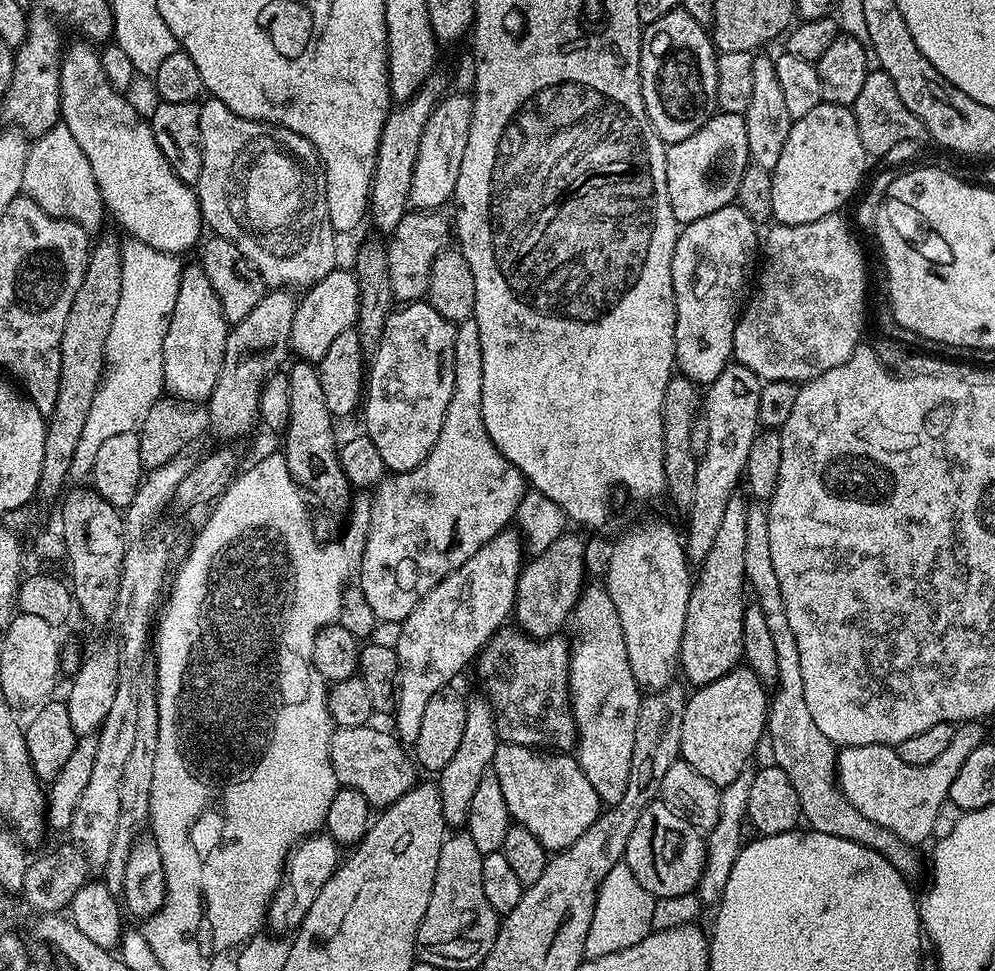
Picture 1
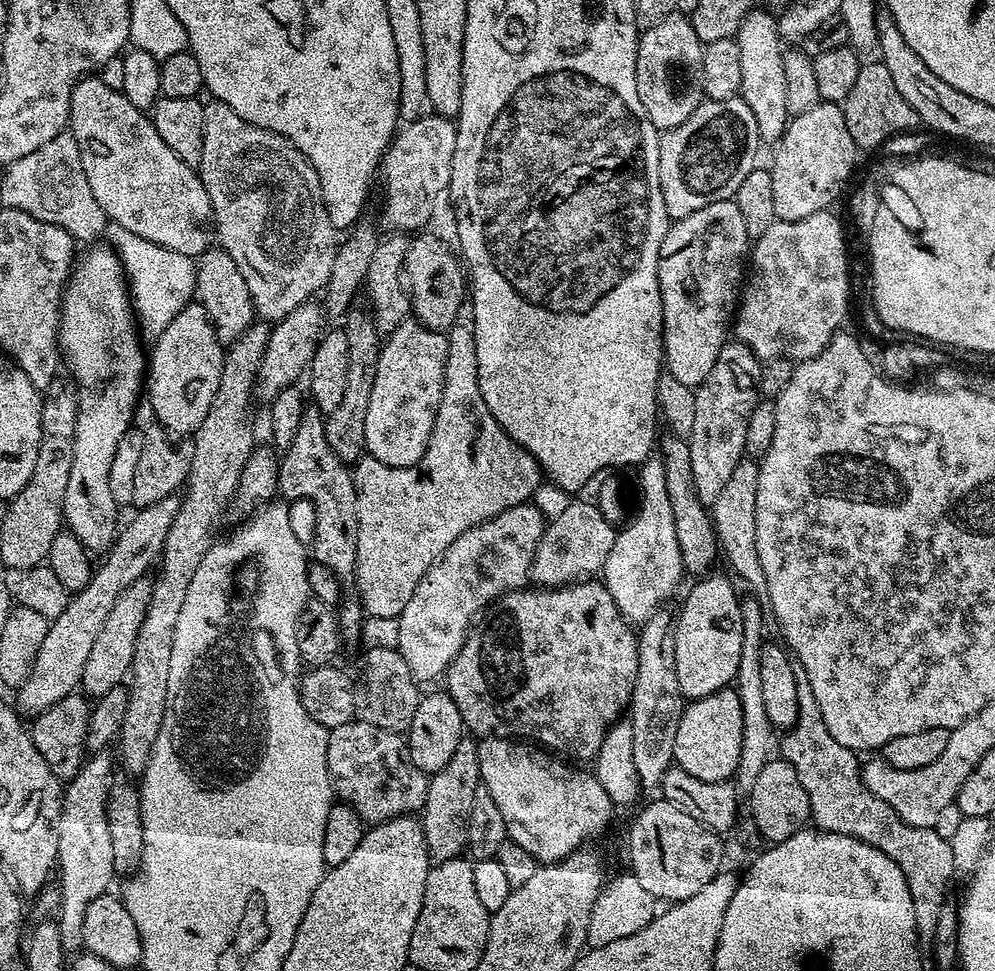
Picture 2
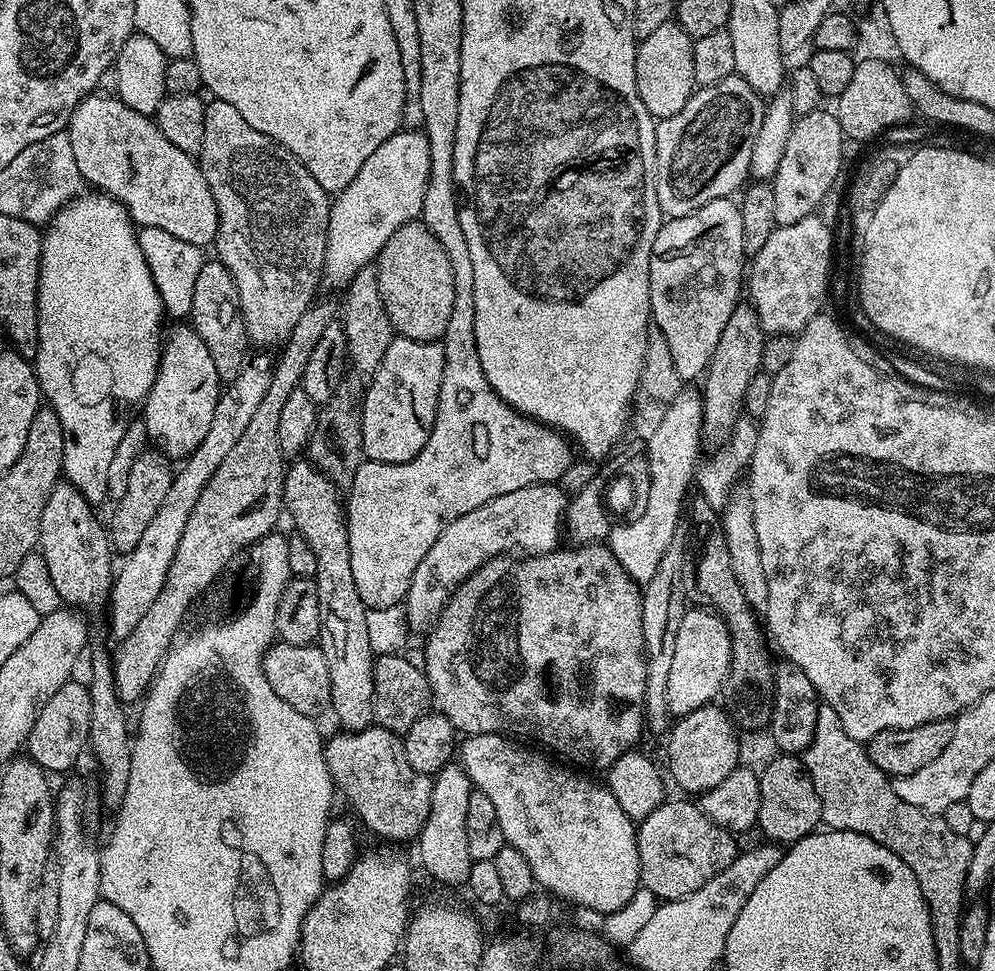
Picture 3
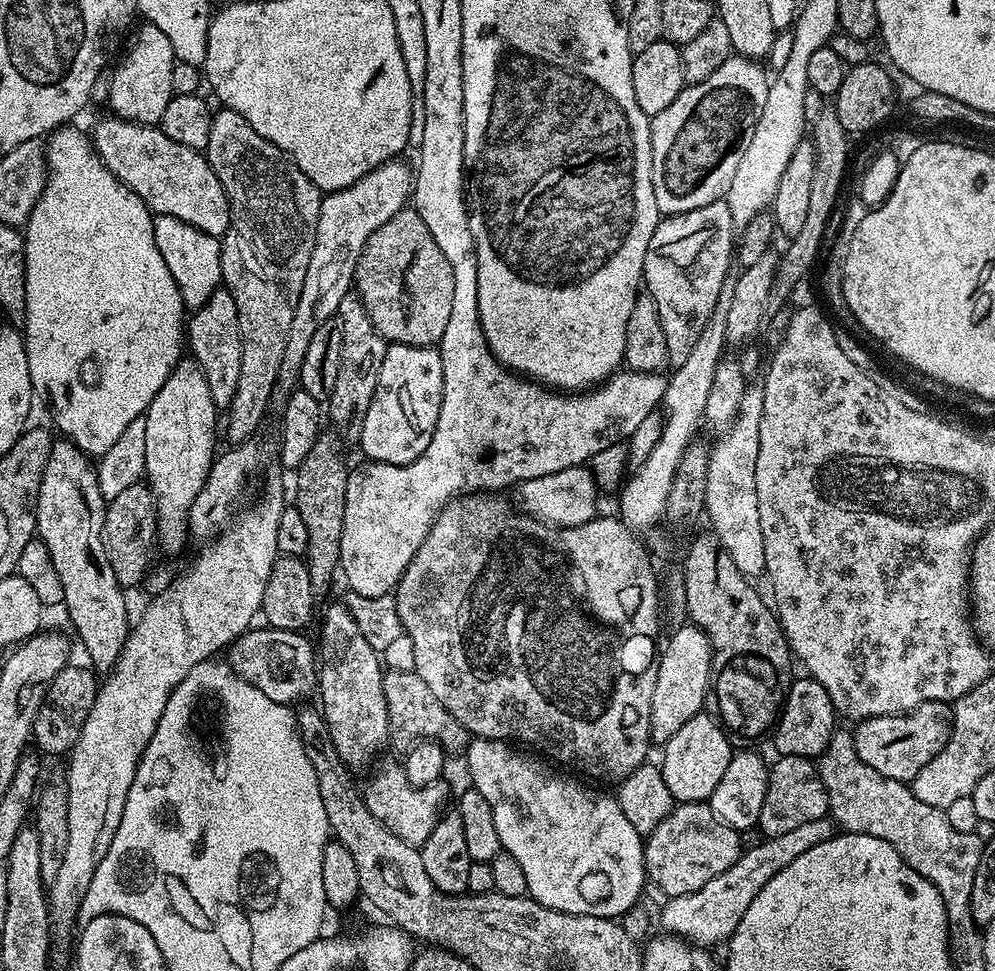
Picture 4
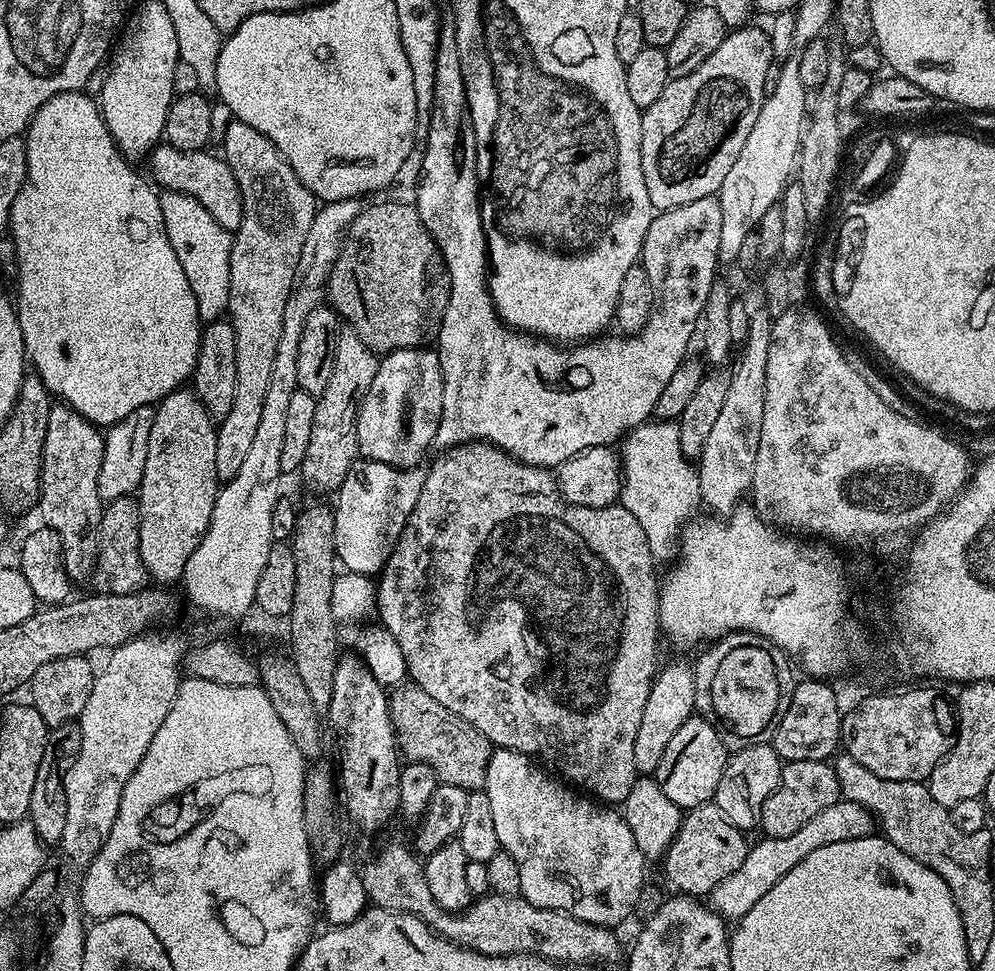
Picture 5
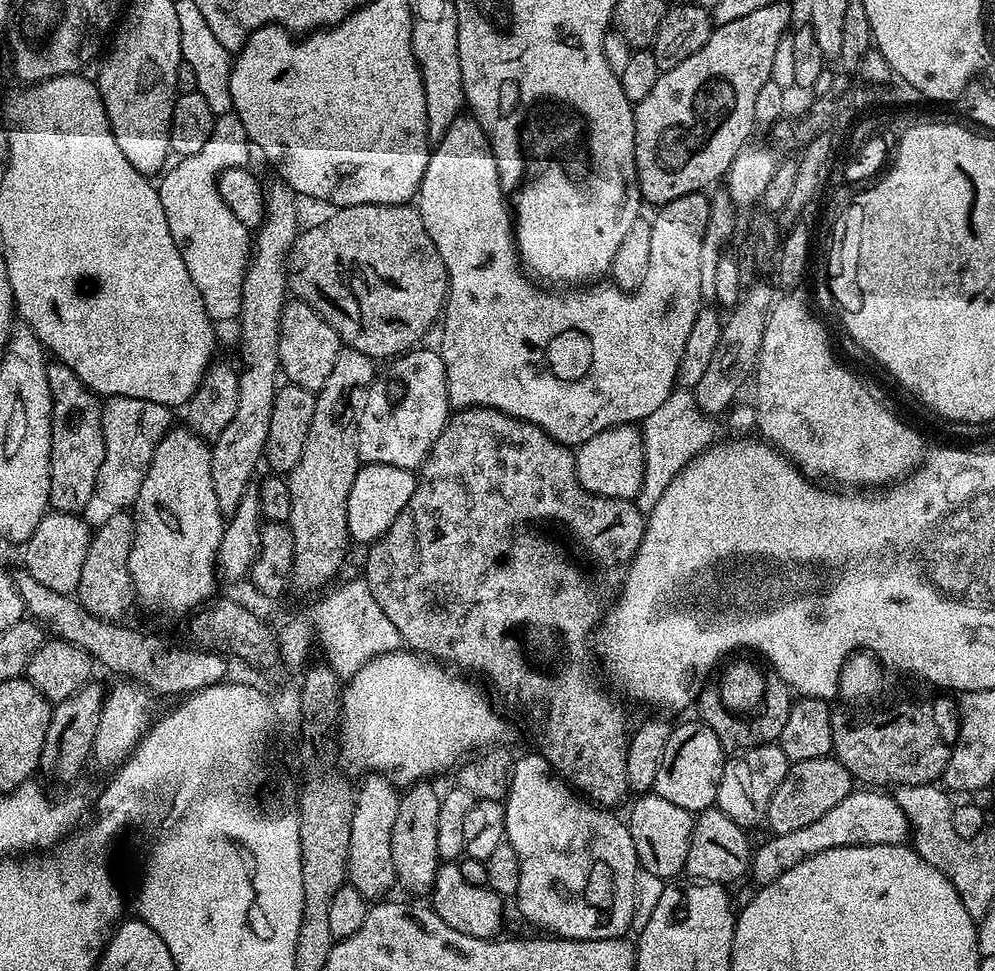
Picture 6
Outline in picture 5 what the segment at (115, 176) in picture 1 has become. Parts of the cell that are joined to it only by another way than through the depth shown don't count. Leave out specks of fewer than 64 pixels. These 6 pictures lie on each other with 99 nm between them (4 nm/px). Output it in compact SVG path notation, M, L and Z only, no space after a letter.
M166 142L152 149L146 163L152 167L151 179L161 189L169 192L184 192L193 196L206 210L210 210L210 218L218 222L226 231L235 233L236 227L242 222L244 203L238 190L238 182L234 178L234 170L219 155L211 156L211 151L183 152Z

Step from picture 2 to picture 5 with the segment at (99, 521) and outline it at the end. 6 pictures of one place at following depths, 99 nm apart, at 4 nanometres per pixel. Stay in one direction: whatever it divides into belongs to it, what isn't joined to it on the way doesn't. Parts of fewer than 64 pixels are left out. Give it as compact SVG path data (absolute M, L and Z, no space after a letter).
M83 91L59 92L57 96L50 98L50 102L43 104L28 123L24 140L28 175L20 193L14 198L7 225L12 230L10 239L16 247L14 307L24 339L24 354L27 363L36 367L33 368L35 375L40 377L40 381L57 401L69 404L92 424L111 426L134 410L159 404L162 397L169 396L171 392L185 387L191 381L192 374L196 371L202 331L198 302L194 298L194 290L190 290L190 282L182 270L182 262L178 262L178 254L174 254L174 246L170 246L170 238L166 238L157 189L128 165L131 163L112 141L106 122L100 115L99 103L91 95Z

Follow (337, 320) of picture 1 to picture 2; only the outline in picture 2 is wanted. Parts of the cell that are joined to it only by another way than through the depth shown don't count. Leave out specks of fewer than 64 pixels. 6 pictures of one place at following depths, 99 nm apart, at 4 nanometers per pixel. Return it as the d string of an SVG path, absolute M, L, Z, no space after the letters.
M310 299L298 310L286 314L286 318L275 321L271 325L266 350L262 354L262 362L258 366L256 375L255 395L271 402L278 393L297 383L296 379L303 377L308 369L312 367L314 352L320 344L322 329L325 327L325 313L321 305L315 299Z

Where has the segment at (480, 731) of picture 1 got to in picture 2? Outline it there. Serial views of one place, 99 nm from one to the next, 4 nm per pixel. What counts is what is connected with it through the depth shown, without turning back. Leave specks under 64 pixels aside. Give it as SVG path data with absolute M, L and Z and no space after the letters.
M465 738L458 742L458 750L442 770L431 773L426 802L422 809L422 823L426 834L429 861L442 864L457 859L467 849L466 830L470 818L470 805L474 803L474 790L481 788L480 759L476 753L477 741Z

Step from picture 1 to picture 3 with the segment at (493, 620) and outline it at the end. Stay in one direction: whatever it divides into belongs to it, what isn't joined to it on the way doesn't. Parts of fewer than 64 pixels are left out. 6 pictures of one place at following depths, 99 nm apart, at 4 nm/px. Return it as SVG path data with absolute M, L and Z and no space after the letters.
M559 483L535 484L522 490L514 490L514 494L490 498L490 502L478 506L478 510L470 510L470 514L462 514L462 518L454 518L454 522L450 522L446 530L438 534L438 542L434 542L434 546L426 550L426 558L418 562L418 570L414 570L410 590L402 604L408 619L409 633L427 633L440 617L450 590L459 588L463 580L473 576L488 560L495 560L501 554L538 556L543 552L555 552L562 540L562 525L565 523L569 499L569 493L565 492Z

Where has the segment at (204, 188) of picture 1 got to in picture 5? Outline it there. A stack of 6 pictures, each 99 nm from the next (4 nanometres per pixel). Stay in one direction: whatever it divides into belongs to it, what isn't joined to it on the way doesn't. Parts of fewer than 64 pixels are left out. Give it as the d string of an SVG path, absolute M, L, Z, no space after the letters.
M233 118L226 126L222 143L222 159L228 163L230 170L234 170L244 203L242 222L236 227L230 250L230 298L226 313L234 330L234 346L238 354L238 386L234 386L234 406L230 406L230 414L219 421L216 429L214 454L216 475L226 482L238 474L242 461L250 451L254 434L258 431L266 390L270 387L270 373L274 370L274 353L278 351L278 338L282 338L282 314L286 314L286 302L296 287L302 246L306 246L306 234L316 217L318 201L298 178L298 174L294 174L290 162L282 158L270 138L258 134L254 126L246 126L246 122Z

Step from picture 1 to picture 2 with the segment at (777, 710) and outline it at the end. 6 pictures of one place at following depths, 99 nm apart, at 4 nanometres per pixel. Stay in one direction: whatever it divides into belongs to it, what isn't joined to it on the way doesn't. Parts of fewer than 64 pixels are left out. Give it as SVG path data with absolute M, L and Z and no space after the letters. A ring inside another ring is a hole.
M745 458L734 466L734 474L726 481L722 494L714 498L710 506L712 524L716 527L716 540L720 544L723 559L728 559L730 567L736 571L735 579L749 586L751 595L757 600L767 601L766 574L762 571L762 562L758 562L758 530L755 529L754 516L758 502L758 470L755 459ZM794 663L794 678L798 678L798 718L793 728L783 733L778 744L779 755L794 771L802 781L802 787L806 790L806 798L810 798L810 810L812 811L811 823L821 832L833 832L834 834L846 834L850 838L858 838L886 854L894 862L898 862L898 870L906 874L906 886L910 886L910 898L914 898L914 918L916 919L916 930L920 934L921 941L935 941L937 939L938 918L946 906L944 900L948 896L948 883L952 875L957 875L958 869L954 862L954 850L952 841L942 838L935 828L919 828L910 826L894 814L882 798L870 794L870 790L864 785L864 773L862 771L862 760L857 753L852 752L839 742L826 730L826 722L822 722L822 710L818 710L818 698L810 690L810 682L806 678L806 670L798 663Z

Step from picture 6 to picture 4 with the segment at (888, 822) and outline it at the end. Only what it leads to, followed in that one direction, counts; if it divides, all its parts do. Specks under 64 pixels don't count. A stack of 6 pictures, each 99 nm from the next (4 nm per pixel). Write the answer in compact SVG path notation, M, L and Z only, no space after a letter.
M825 818L806 822L786 834L761 839L761 844L756 844L753 848L745 847L738 862L734 862L730 870L722 870L718 878L710 878L710 882L706 882L702 890L694 890L694 894L671 897L667 901L668 905L660 912L660 920L658 916L658 924L664 927L661 929L665 933L679 936L690 944L723 945L734 934L738 922L742 922L742 914L746 914L746 909L750 907L750 902L754 902L758 890L762 890L762 886L766 886L766 882L770 882L770 878L778 874L778 870L786 870L786 866L790 866L794 858L806 854L810 846L826 842L833 834L833 821Z

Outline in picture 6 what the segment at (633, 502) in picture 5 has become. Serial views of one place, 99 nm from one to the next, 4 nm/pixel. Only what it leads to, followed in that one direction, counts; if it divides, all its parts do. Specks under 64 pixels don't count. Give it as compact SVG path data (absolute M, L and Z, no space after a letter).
M675 389L658 409L641 423L643 434L643 484L636 499L639 510L649 512L657 504L665 488L698 453L713 441L714 426L695 405L695 395L689 389Z

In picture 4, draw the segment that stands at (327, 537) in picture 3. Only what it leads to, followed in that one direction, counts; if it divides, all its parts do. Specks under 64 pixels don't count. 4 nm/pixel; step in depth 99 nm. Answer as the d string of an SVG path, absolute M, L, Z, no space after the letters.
M346 604L330 605L324 612L324 625L320 628L318 641L318 707L330 730L334 750L338 750L342 762L352 770L363 764L371 765L389 743L383 693L385 669L380 668L380 660L381 653L366 642Z

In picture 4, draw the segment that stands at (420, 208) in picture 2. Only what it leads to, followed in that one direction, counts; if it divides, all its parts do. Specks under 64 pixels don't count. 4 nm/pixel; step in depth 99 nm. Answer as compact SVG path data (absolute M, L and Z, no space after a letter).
M400 158L390 160L370 170L370 174L358 178L358 182L337 192L327 193L321 199L314 254L310 254L306 282L302 282L298 310L294 310L294 322L290 322L286 350L282 353L282 364L278 366L277 393L297 391L306 350L310 350L310 342L317 330L335 317L338 302L353 291L356 267L370 234L386 226L386 222L390 222L390 218L394 218L394 214L401 212L409 203L414 192L414 172L402 161Z

